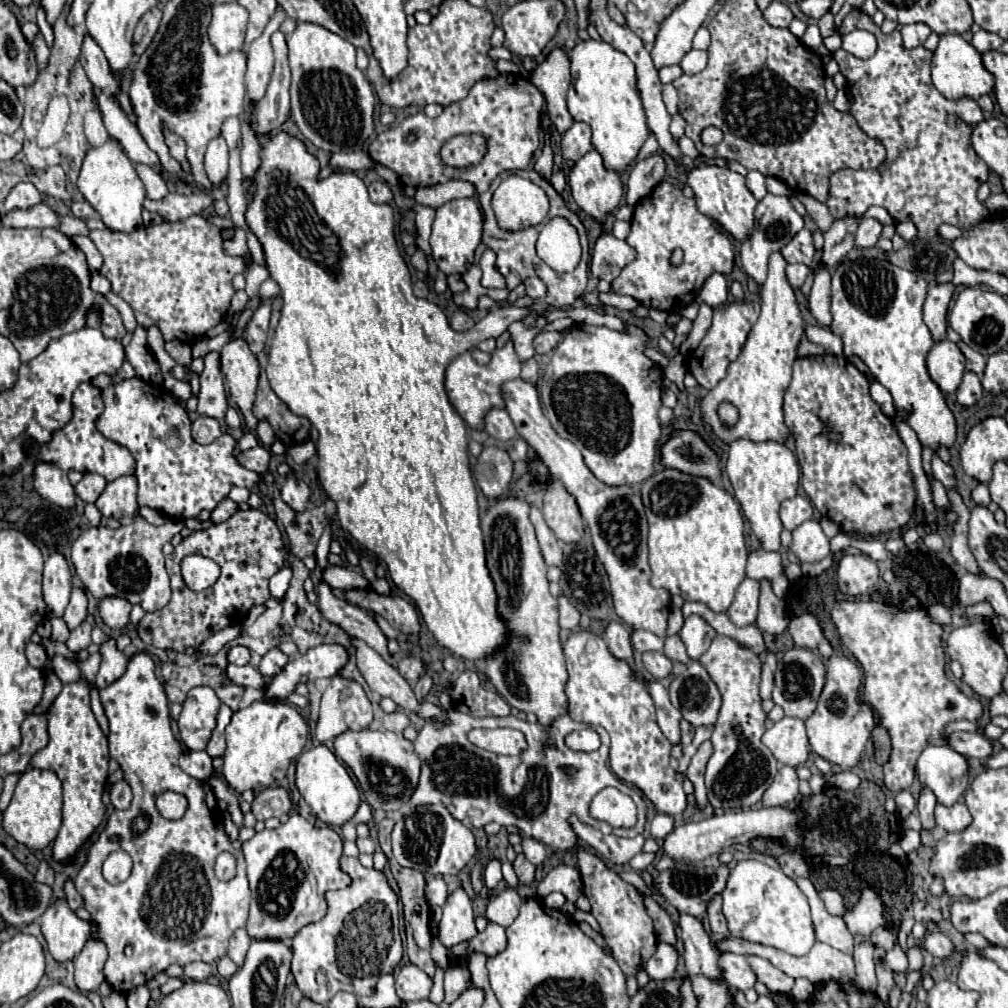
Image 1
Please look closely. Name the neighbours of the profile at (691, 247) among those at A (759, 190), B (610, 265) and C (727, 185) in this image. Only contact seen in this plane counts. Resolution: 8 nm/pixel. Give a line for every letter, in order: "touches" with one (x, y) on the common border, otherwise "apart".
A: apart
B: touches (629, 263)
C: touches (713, 220)

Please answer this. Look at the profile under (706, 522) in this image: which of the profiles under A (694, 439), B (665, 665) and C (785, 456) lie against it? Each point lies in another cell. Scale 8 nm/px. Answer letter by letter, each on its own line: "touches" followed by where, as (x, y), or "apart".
A: touches (691, 475)
B: apart
C: touches (738, 503)

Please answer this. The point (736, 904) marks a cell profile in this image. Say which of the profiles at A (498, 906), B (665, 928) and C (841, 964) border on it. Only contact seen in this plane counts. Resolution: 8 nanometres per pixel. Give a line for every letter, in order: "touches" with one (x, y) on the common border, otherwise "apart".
A: apart
B: apart
C: touches (774, 947)

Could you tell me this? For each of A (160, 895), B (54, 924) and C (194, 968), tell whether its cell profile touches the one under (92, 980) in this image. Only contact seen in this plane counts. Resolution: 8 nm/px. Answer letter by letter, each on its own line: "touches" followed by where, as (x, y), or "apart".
A: touches (107, 954)
B: touches (81, 949)
C: apart

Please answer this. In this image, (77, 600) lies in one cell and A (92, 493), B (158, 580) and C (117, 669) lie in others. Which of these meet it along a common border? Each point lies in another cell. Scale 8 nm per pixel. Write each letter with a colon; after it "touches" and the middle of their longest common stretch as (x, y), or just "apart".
A: apart
B: touches (86, 591)
C: apart

